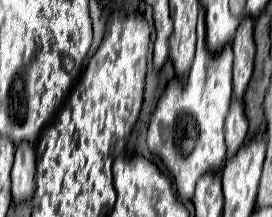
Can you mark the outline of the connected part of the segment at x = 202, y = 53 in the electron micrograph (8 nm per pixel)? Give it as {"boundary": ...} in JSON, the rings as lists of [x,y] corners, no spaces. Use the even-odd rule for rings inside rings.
{"boundary":[[[203,17],[199,23],[199,37],[197,37],[197,53],[195,63],[189,73],[187,87],[179,87],[175,91],[173,81],[169,83],[167,91],[161,95],[157,109],[151,117],[147,145],[149,151],[157,153],[163,163],[167,165],[175,187],[181,199],[191,199],[195,193],[195,183],[207,171],[221,171],[225,163],[225,117],[229,113],[229,103],[233,95],[231,87],[231,63],[233,51],[231,45],[223,49],[219,55],[211,55],[205,47],[205,25]]]}

